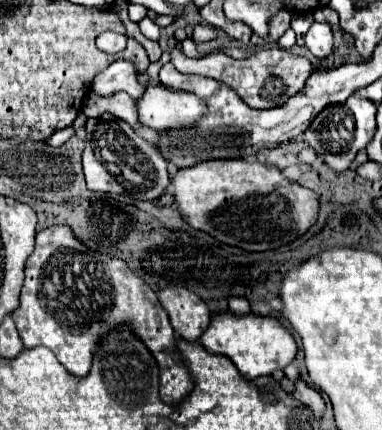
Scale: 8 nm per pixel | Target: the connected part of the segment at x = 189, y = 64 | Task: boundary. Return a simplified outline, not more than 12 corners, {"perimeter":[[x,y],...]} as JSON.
{"perimeter":[[285,48],[245,60],[211,52],[187,58],[179,72],[211,76],[251,108],[283,106],[315,66]]}

